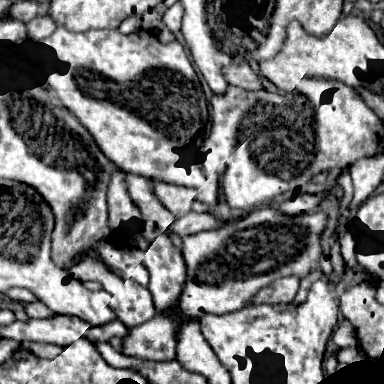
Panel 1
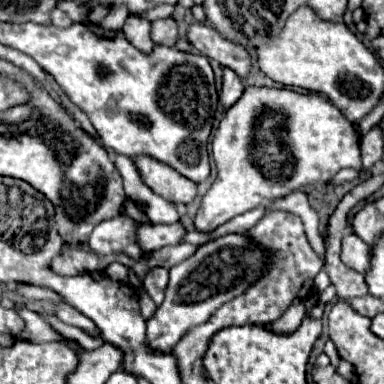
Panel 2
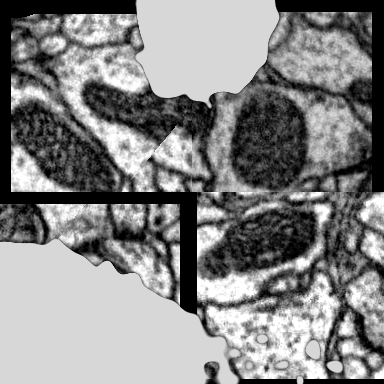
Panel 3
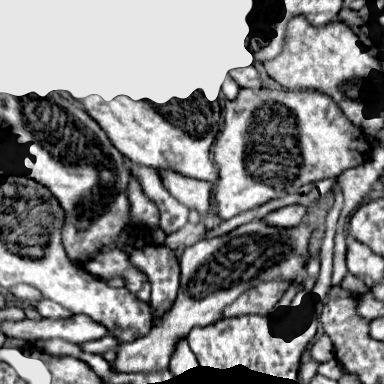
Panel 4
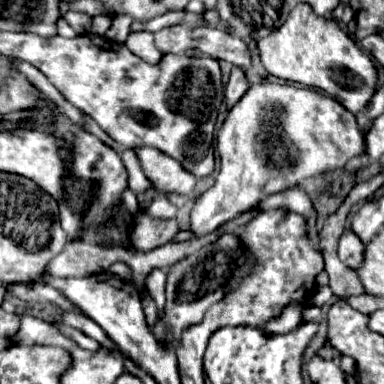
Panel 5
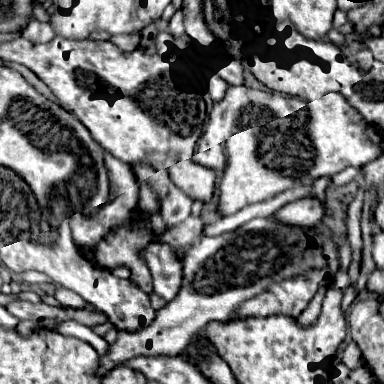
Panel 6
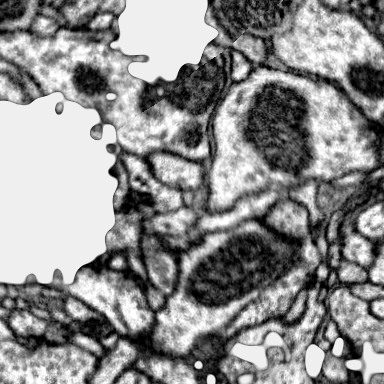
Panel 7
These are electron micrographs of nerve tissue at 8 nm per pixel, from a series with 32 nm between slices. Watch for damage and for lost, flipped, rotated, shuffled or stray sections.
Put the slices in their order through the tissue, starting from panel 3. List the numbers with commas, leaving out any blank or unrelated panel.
3, 1, 4, 6, 7, 2, 5

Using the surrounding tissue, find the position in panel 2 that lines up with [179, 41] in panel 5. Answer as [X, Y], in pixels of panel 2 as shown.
[174, 36]

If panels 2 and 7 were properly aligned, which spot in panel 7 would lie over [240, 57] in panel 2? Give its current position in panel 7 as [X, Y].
[252, 44]

